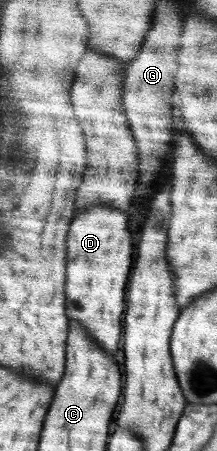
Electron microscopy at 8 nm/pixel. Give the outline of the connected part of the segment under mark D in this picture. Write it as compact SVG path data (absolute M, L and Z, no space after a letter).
M96 205L76 212L73 229L69 229L69 321L81 322L100 342L101 348L116 357L117 341L121 337L121 317L125 309L125 287L133 263L133 241L129 233L129 216L113 206Z

